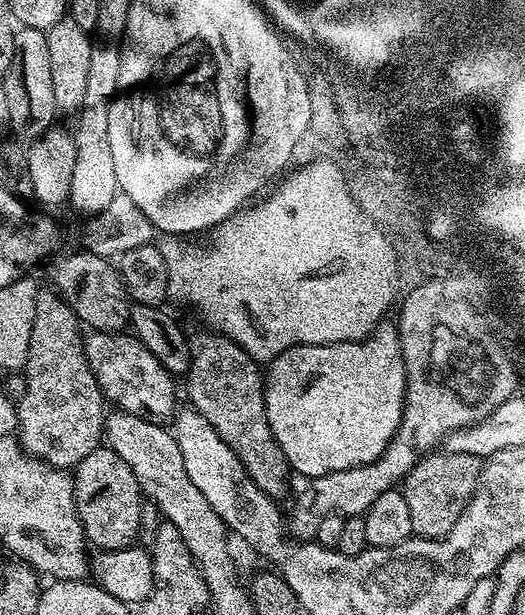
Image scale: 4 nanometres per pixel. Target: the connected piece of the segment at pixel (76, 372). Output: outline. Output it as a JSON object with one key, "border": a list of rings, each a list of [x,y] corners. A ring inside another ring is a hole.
{"border":[[[50,288],[39,289],[38,295],[34,298],[34,319],[24,367],[25,374],[26,391],[23,392],[22,399],[18,398],[16,402],[18,414],[16,437],[22,449],[35,458],[52,460],[53,465],[59,468],[77,466],[80,460],[84,460],[84,456],[88,456],[88,452],[98,449],[103,441],[104,399],[102,389],[98,386],[86,359],[83,327],[75,316],[74,309]]]}

